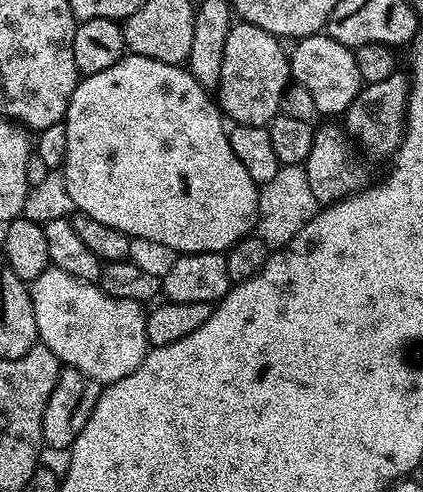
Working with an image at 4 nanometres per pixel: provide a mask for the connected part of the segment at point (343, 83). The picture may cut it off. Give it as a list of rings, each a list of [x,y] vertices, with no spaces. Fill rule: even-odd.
[[[326,34],[304,36],[298,41],[295,49],[289,52],[289,76],[307,91],[309,99],[315,103],[317,111],[323,118],[335,118],[335,115],[346,113],[347,107],[357,98],[363,87],[363,79],[357,70],[357,58],[352,49]]]

